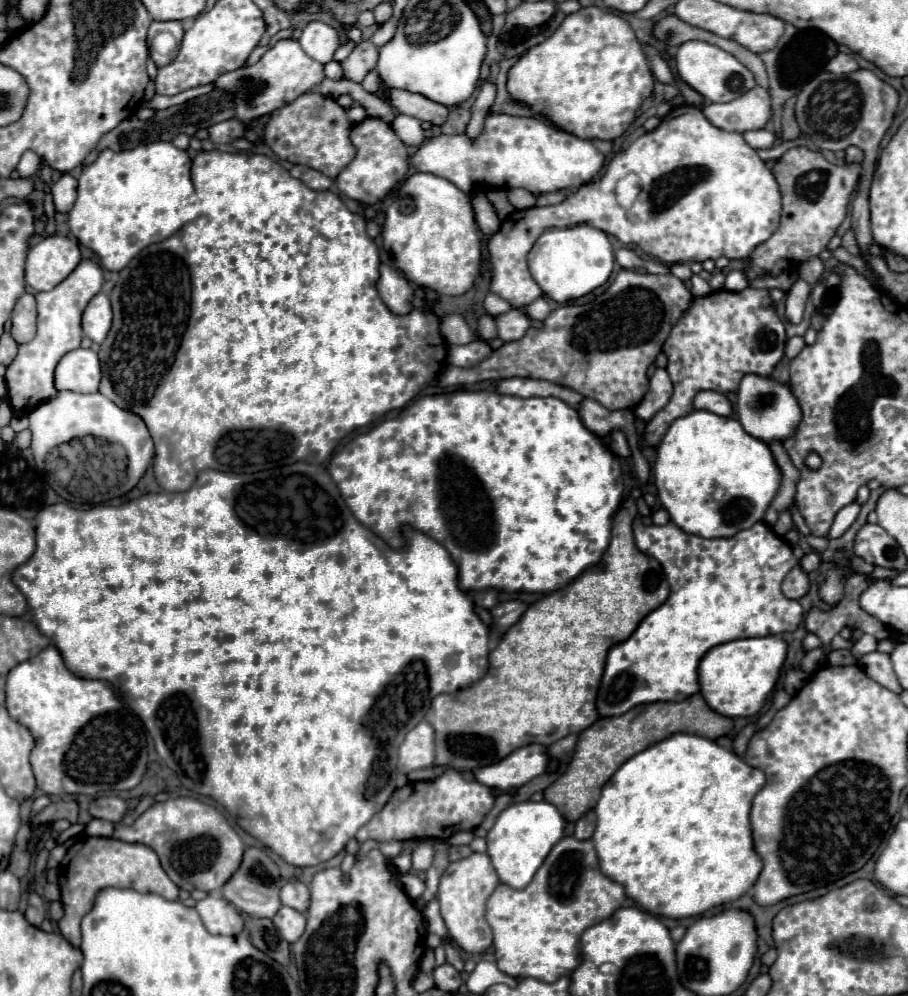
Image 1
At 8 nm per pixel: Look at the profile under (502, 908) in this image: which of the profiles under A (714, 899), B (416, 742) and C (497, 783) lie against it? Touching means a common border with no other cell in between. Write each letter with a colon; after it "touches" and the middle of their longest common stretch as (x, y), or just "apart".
A: touches (603, 872)
B: apart
C: apart

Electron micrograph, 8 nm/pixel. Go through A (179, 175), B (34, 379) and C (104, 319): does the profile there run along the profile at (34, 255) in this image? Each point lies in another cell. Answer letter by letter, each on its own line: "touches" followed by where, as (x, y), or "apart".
A: touches (75, 238)
B: touches (61, 281)
C: apart

